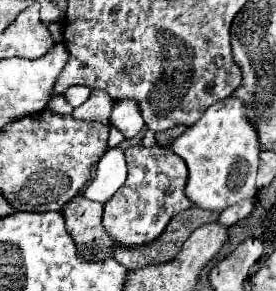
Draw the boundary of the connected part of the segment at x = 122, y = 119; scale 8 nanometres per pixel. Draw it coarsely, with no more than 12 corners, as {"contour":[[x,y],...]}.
{"contour":[[119,99],[109,121],[125,135],[135,137],[145,127],[139,103]]}

